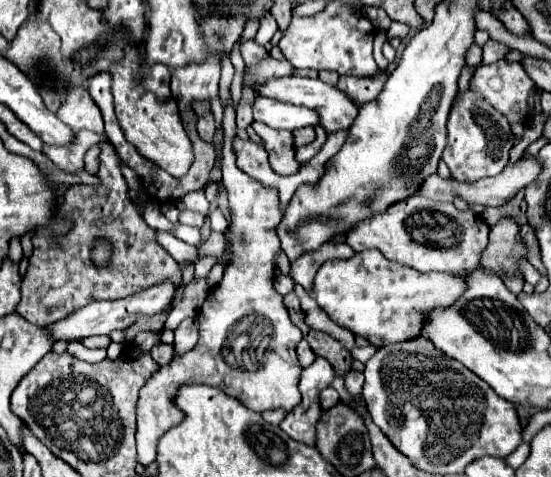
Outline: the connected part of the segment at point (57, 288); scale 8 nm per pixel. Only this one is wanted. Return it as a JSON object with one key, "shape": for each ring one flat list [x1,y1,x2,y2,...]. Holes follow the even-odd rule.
{"shape":[[108,140,100,142,98,146,98,176,102,186,74,184,66,190,62,202,56,206,56,214,60,214,60,218,64,218,64,222,68,222,72,228,66,234,56,236,44,226,32,234,34,250,22,280,22,300,16,312,34,324,54,324,88,302,124,298,162,280,172,280,176,288,182,282,182,272,177,262,158,244,156,230,144,222,138,206,128,196,128,184,122,176,116,148],[100,236,108,238,114,248,110,264,102,270,90,262,92,240]]}

